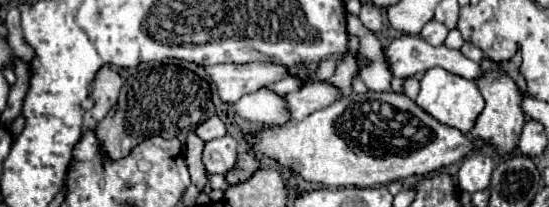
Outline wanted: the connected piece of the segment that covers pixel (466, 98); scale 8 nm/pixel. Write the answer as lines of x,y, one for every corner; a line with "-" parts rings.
431,68
423,74
421,90
419,90
419,96
415,98
415,102
417,102
419,108
423,108
435,120
439,120
445,126
457,128
463,134
467,134
475,126
475,120
477,120
477,116
479,116
479,112
483,110
483,104
485,104
481,92
479,92
479,88
473,80
461,78
461,76
451,74
443,68

